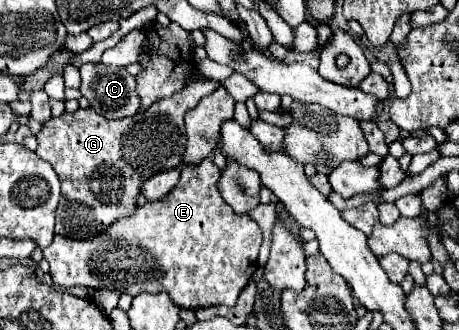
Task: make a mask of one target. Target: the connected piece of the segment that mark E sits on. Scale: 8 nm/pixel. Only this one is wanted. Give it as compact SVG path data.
M205 158L199 166L183 166L181 170L181 178L177 182L177 186L171 190L171 194L167 194L163 200L149 200L143 206L137 206L135 214L123 220L117 220L115 224L111 224L111 228L107 228L107 232L99 232L99 236L87 238L87 240L73 240L73 238L65 238L65 236L55 236L53 244L49 248L43 250L43 258L49 262L51 266L51 278L53 284L59 284L63 288L71 288L71 286L85 286L91 290L119 290L121 294L129 294L129 296L137 296L141 292L167 292L171 296L171 300L179 306L179 308L187 308L187 310L197 310L197 308L207 308L207 306L235 306L241 290L247 286L247 282L251 280L255 268L257 268L257 254L259 254L259 246L263 242L263 232L259 228L259 224L249 218L247 214L237 214L233 212L227 202L221 198L219 190L217 190L217 180L219 180L221 172L219 168Z

